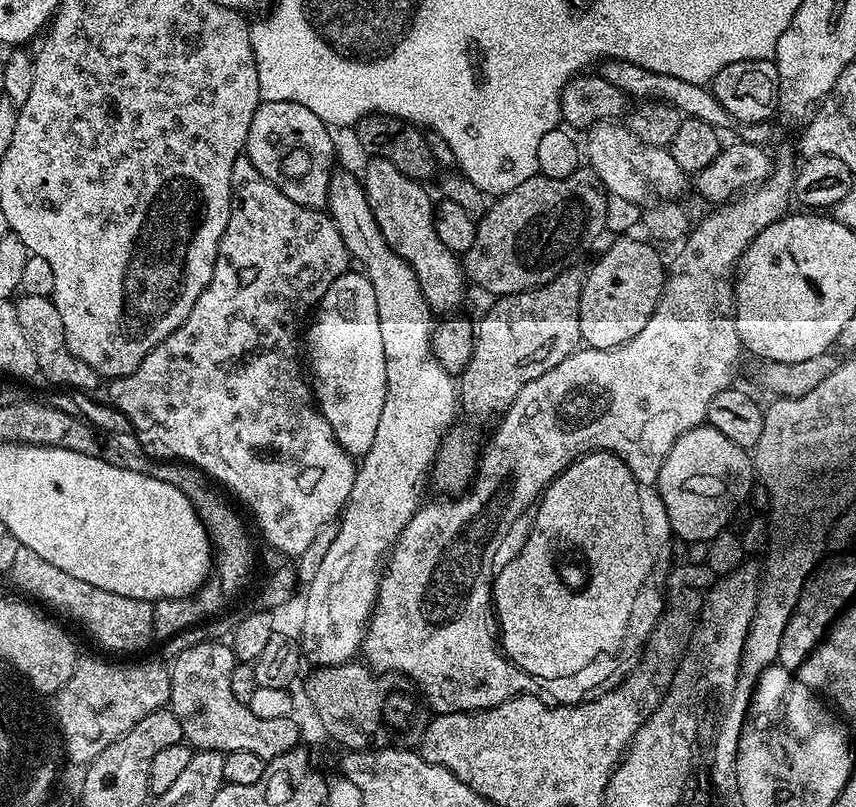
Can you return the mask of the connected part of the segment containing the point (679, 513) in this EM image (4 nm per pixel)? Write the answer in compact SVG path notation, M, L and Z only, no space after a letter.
M707 424L688 428L670 446L654 485L663 496L668 526L684 540L708 542L729 527L728 519L747 501L753 481L748 480L750 456L730 438L718 434Z

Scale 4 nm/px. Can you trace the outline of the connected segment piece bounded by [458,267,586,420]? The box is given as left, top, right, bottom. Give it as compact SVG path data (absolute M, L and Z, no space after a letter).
M583 267L563 268L555 273L557 276L553 280L552 277L545 279L544 283L537 285L536 288L499 297L495 301L496 305L481 318L480 325L478 323L475 325L472 357L458 376L458 396L463 409L465 406L478 419L490 419L491 412L503 413L514 402L522 386L526 386L526 382L542 378L546 370L554 370L558 362L562 362L571 352L581 347L580 295L586 272Z

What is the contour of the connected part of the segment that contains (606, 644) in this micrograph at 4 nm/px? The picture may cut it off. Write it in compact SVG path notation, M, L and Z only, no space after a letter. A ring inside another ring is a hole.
M593 450L587 452L585 456L579 456L573 464L563 468L559 474L552 479L547 488L544 489L538 503L535 505L536 528L540 532L532 532L528 536L520 552L512 560L508 561L493 577L493 609L496 624L498 627L498 640L501 651L511 661L518 665L526 674L540 679L562 678L566 675L577 674L583 668L593 667L600 662L600 658L608 658L619 652L625 640L629 637L629 620L632 614L632 605L634 596L638 593L638 588L642 587L645 581L649 579L650 574L646 570L646 553L644 543L641 541L640 531L640 512L637 511L636 494L641 490L641 485L637 484L624 461L615 456L612 452L601 452ZM548 536L557 536L560 540L565 540L568 544L577 544L584 551L584 556L588 559L586 565L586 583L579 590L575 590L564 583L561 573L552 565L552 548L548 545Z

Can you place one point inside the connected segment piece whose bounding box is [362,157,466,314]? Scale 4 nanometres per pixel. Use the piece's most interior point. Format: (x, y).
(405, 214)

